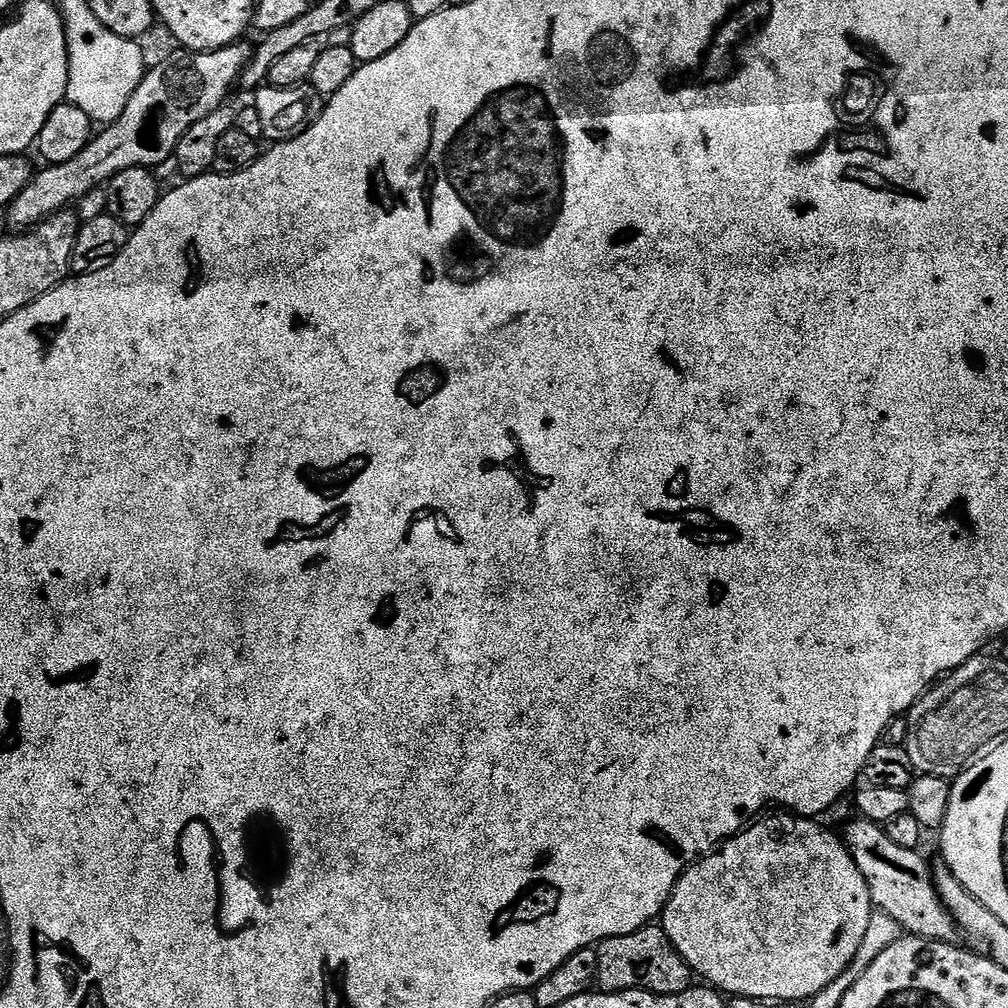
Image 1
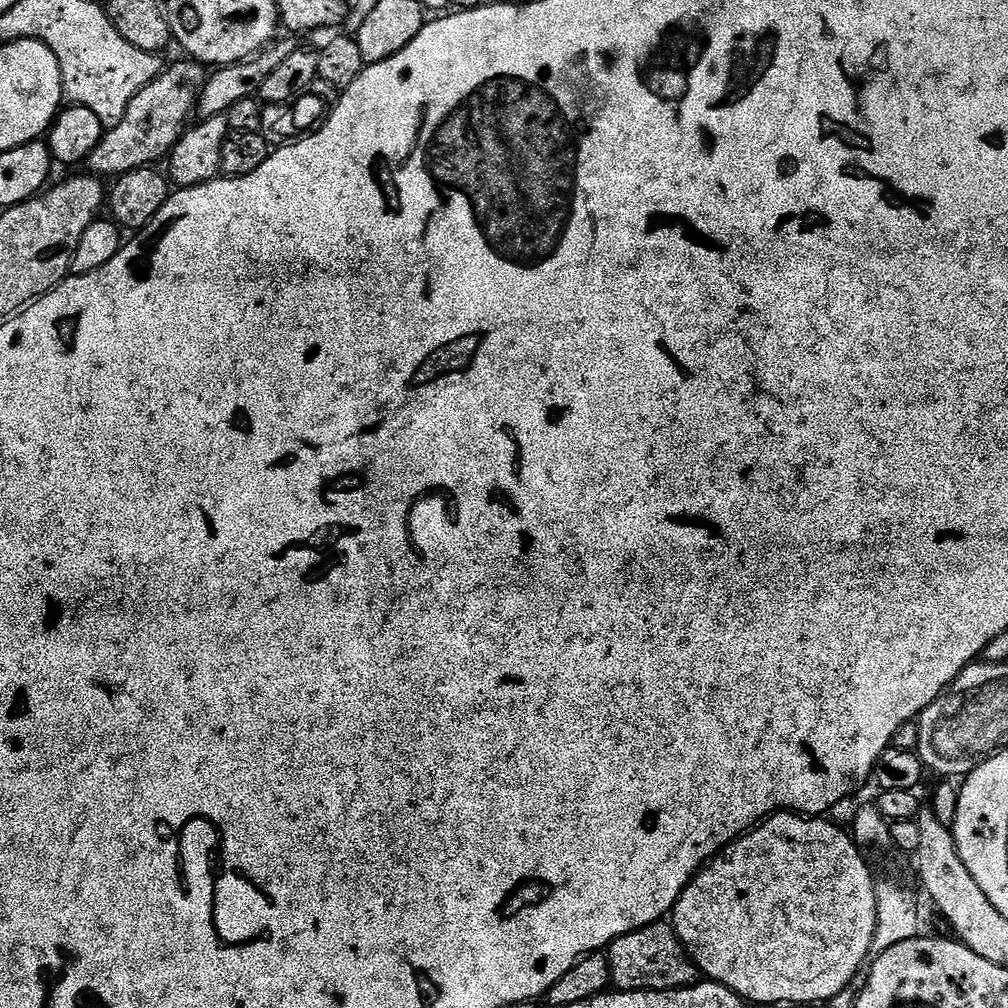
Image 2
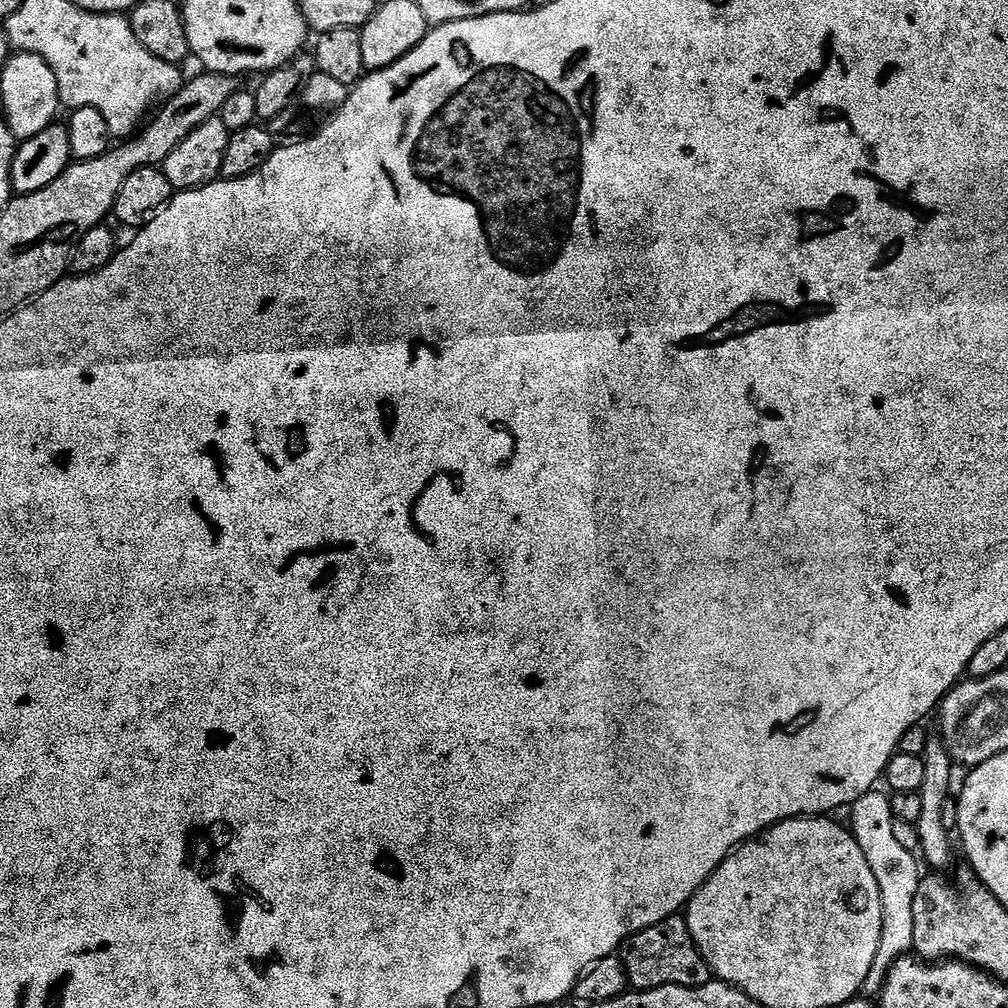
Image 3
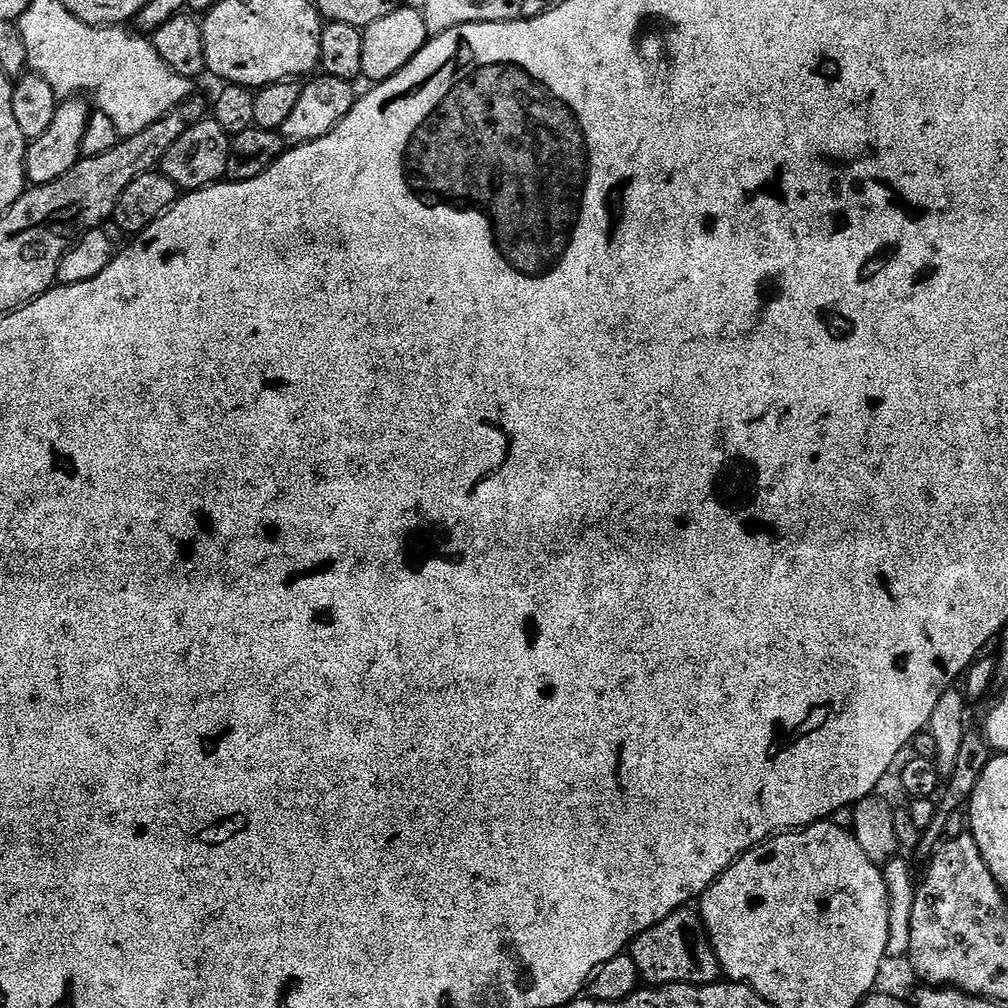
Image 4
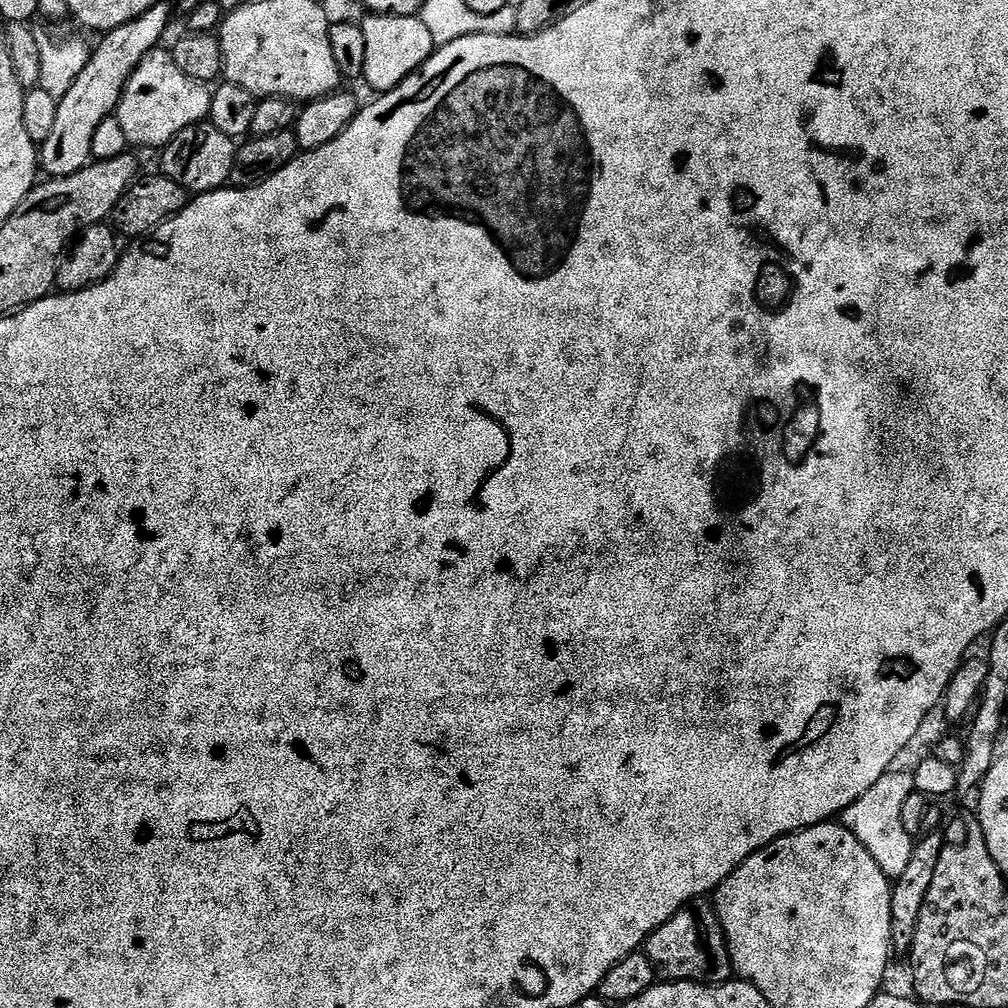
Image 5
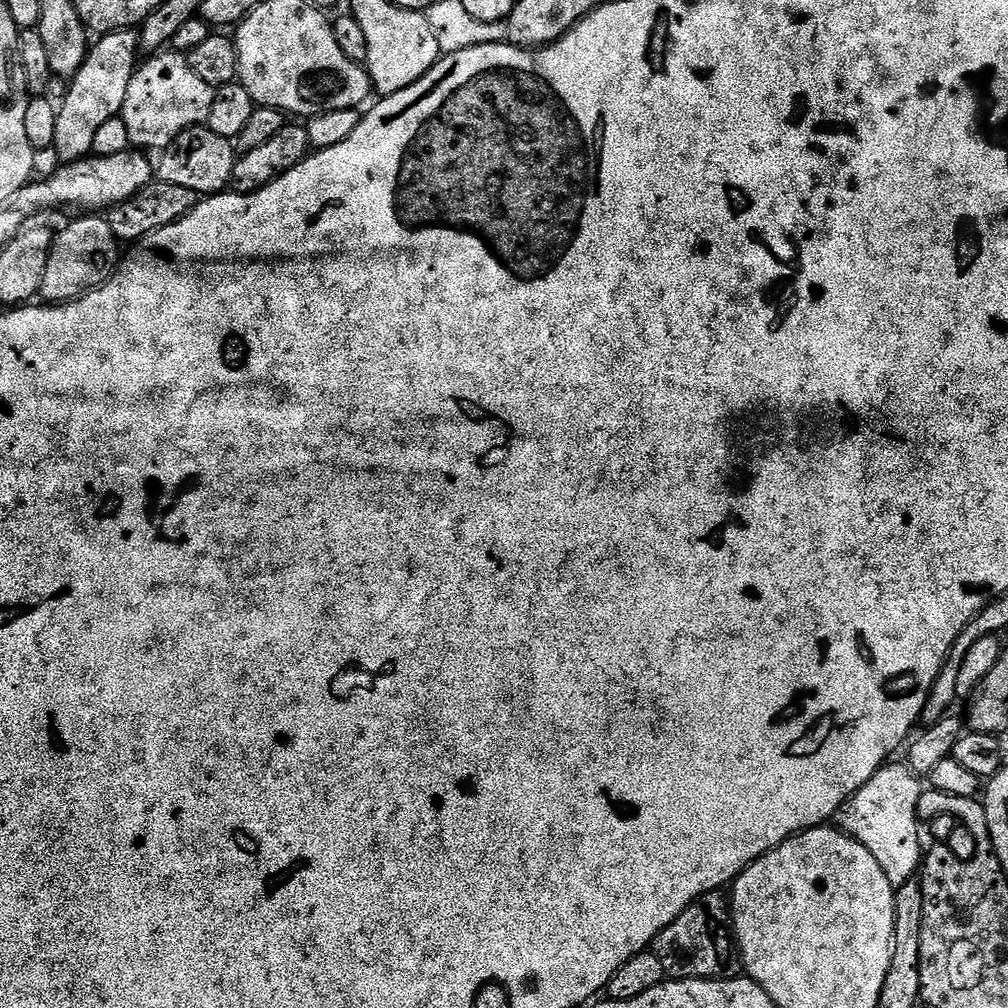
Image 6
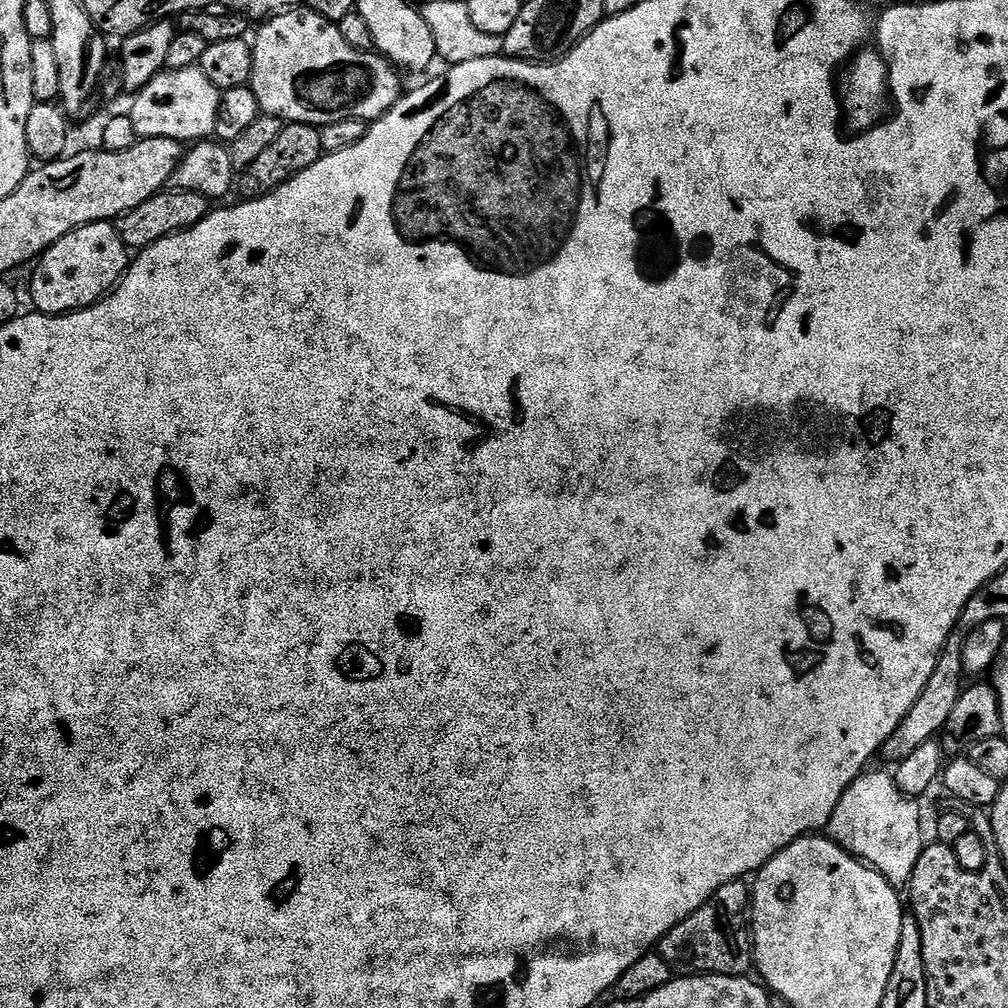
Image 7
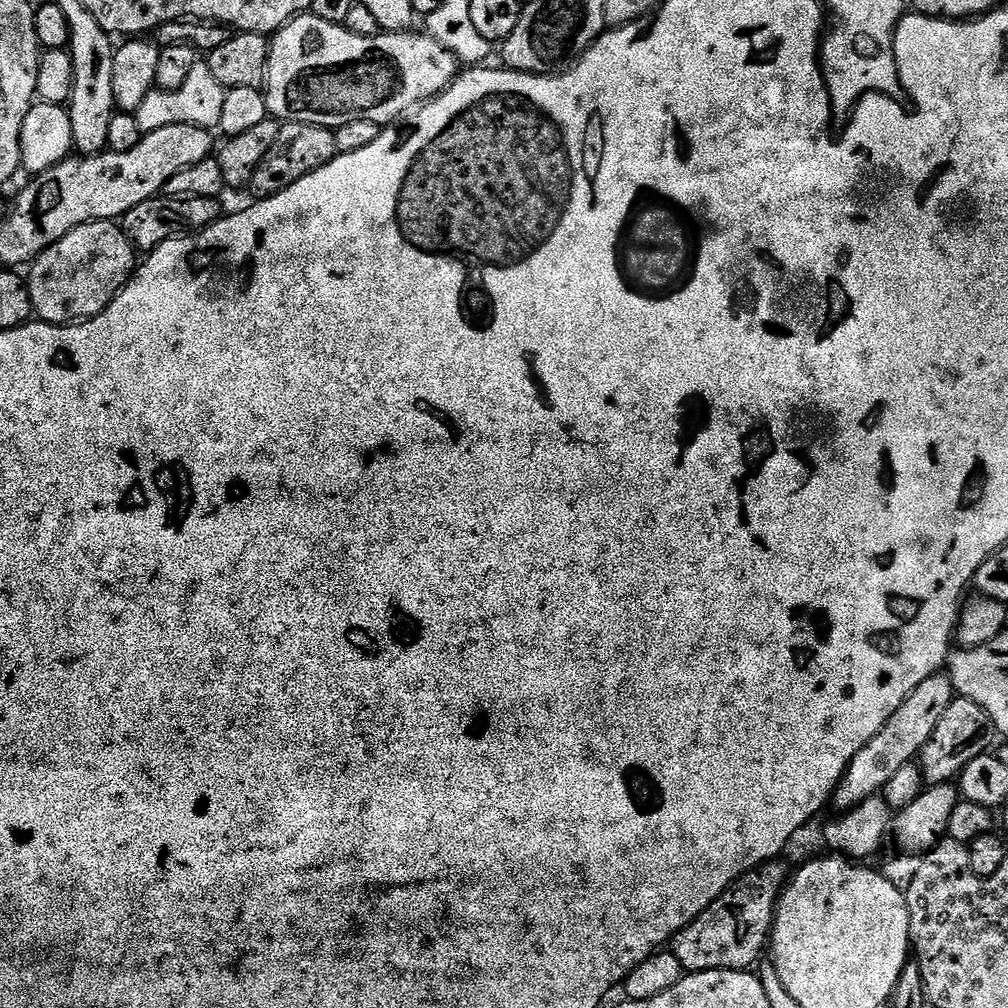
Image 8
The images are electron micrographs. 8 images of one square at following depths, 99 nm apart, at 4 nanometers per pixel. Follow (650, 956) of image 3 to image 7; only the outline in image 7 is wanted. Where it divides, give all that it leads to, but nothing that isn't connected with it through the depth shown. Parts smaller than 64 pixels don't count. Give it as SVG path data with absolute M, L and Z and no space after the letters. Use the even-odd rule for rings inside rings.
M735 880L722 886L690 918L678 922L670 934L661 938L658 951L673 973L680 976L748 976L754 964L749 885Z

